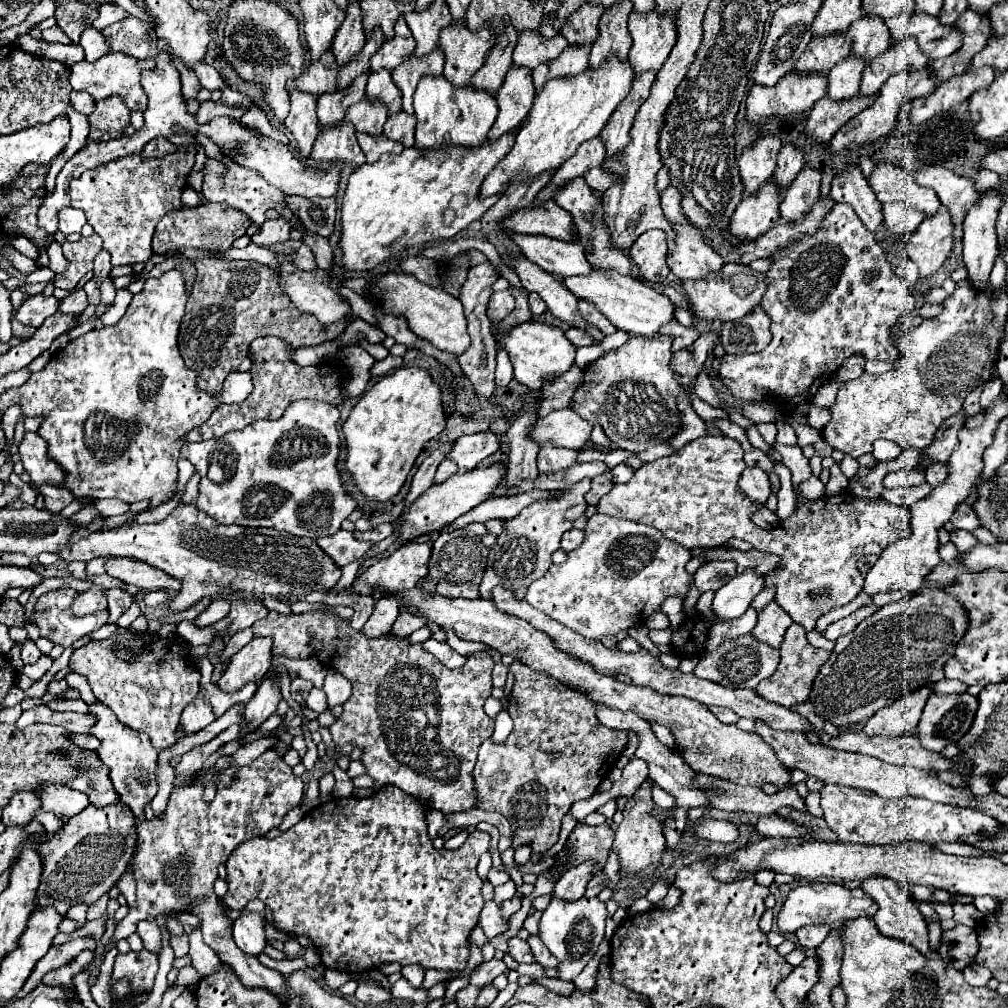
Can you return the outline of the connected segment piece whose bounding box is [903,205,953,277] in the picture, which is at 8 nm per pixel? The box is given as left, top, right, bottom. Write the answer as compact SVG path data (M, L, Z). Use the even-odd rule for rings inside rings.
M941 205L941 209L933 215L933 217L927 217L919 229L913 233L913 235L905 235L905 245L909 249L909 255L911 259L919 265L919 273L921 277L931 277L933 273L937 273L937 269L945 263L945 259L951 255L953 251L953 221L951 221L951 215L949 211Z

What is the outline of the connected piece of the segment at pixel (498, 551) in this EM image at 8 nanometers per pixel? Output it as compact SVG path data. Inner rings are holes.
M579 481L573 487L563 489L557 501L535 501L533 505L525 507L517 517L503 521L503 533L497 537L497 543L491 547L489 553L489 569L485 569L485 577L481 581L481 597L491 597L491 589L501 585L505 589L515 591L519 599L525 597L527 587L531 581L543 577L551 567L551 553L559 549L561 535L573 527L573 521L579 519L585 509L584 495L589 491L591 482Z

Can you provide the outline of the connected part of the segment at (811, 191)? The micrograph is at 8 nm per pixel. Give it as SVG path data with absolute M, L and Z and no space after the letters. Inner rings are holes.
M805 165L795 177L793 185L789 185L789 189L785 191L785 197L781 201L781 221L795 223L803 219L819 197L819 183L821 171Z

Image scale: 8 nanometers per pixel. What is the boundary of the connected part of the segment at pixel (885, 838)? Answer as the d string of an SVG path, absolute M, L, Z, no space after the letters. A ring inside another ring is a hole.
M825 785L821 789L821 807L825 811L825 821L829 829L841 839L841 841L853 841L853 843L867 843L867 845L898 845L903 841L949 841L955 843L955 839L965 839L969 843L975 843L979 839L979 829L993 831L999 827L999 823L983 813L951 807L943 803L933 803L919 797L903 797L903 799L883 799L877 795L867 795L859 789L849 786Z

